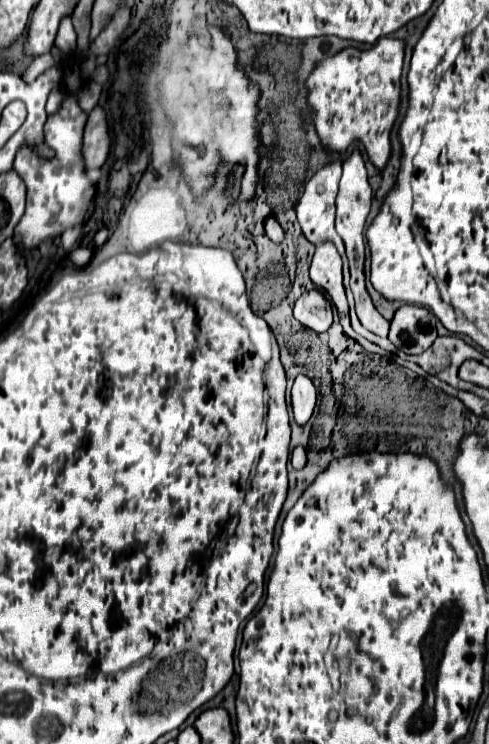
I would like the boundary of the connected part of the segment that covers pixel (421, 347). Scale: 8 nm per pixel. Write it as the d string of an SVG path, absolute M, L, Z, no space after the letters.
M400 306L390 322L390 342L406 354L422 354L436 340L436 316L422 306Z

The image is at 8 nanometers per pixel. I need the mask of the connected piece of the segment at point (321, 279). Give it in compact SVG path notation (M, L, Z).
M322 242L316 246L316 252L314 252L314 258L310 264L310 278L318 288L326 290L330 302L336 306L338 316L340 316L340 324L342 324L346 336L360 342L368 352L382 354L384 352L382 348L378 348L376 344L358 336L350 326L348 302L346 302L346 294L344 294L344 286L342 286L342 258L340 258L338 250L334 248L334 244Z

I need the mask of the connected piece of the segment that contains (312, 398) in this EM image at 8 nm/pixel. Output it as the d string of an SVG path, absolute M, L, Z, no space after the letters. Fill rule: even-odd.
M296 376L294 380L294 386L292 386L292 414L294 414L294 420L304 426L314 408L316 408L316 388L312 384L312 380L308 376Z

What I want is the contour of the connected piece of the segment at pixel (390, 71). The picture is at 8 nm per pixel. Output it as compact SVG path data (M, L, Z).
M382 38L368 50L346 48L336 56L318 62L306 80L308 104L314 114L314 126L328 150L344 152L354 140L362 140L376 168L384 168L390 158L390 128L398 116L400 74L404 60L404 42Z

